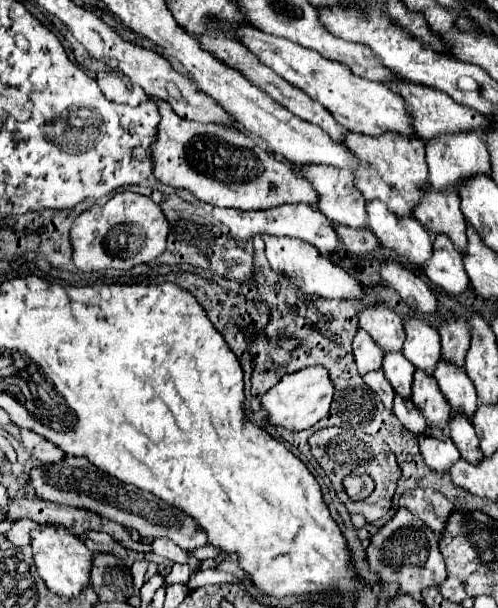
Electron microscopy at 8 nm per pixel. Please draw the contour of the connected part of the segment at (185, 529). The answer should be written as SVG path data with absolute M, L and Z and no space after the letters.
M65 456L61 462L41 464L37 468L31 468L29 486L35 490L35 494L41 500L59 502L59 504L75 506L75 508L87 508L107 520L127 526L129 530L137 530L141 536L153 536L153 538L165 536L173 540L185 552L191 552L207 544L205 532L197 528L197 522L191 516L185 516L185 512L181 512L179 508L173 508L171 504L165 504L161 498L153 496L151 492L139 490L131 484L125 484L101 472L99 468L93 468L93 464L89 464L89 460L85 458Z

